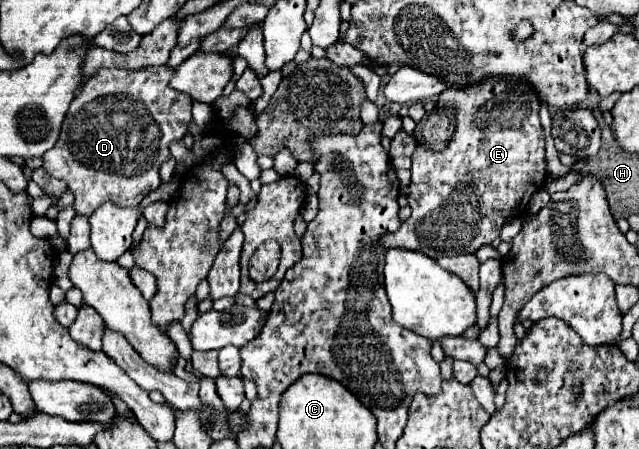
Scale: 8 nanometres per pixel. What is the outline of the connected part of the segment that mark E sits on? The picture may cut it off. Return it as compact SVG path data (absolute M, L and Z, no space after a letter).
M483 80L479 84L473 84L471 88L465 90L455 90L455 88L447 88L441 92L437 101L438 107L450 107L457 114L457 126L455 126L455 134L451 138L451 142L447 144L445 150L441 152L429 152L427 148L417 148L415 154L411 156L413 166L411 166L411 194L409 194L409 206L411 206L411 216L409 220L405 220L401 224L401 228L393 234L385 234L381 236L379 244L383 248L407 248L407 250L417 250L427 254L429 258L441 258L441 256L459 256L459 254L475 254L483 244L491 244L499 232L501 226L505 224L505 218L511 216L519 216L521 208L523 212L527 212L529 208L529 200L531 196L543 188L545 184L545 140L543 140L543 130L541 130L541 122L539 122L539 98L535 96L533 88L523 82L523 80Z

